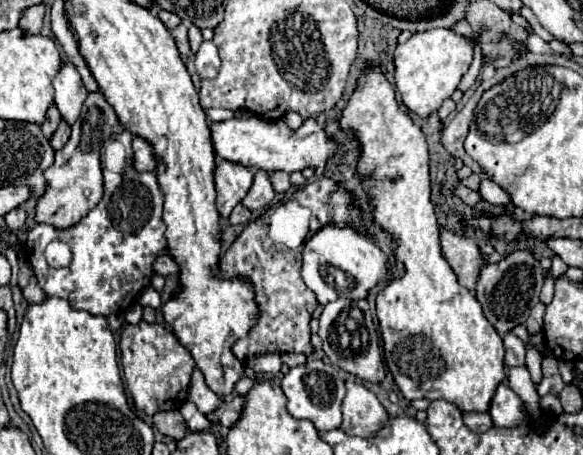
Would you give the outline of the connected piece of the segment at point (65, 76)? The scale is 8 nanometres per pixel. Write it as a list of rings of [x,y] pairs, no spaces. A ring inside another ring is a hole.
[[[73,64],[61,66],[59,74],[53,80],[53,88],[55,88],[55,106],[59,108],[61,118],[65,122],[69,122],[69,126],[73,126],[73,122],[77,120],[77,114],[89,94]]]

